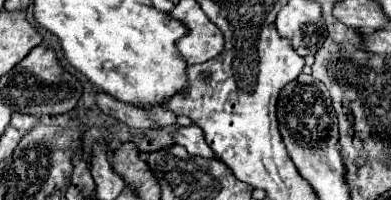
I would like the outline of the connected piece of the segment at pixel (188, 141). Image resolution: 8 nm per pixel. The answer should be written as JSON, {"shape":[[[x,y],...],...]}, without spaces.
{"shape":[[[189,125],[189,127],[179,127],[173,133],[173,139],[183,145],[189,155],[199,155],[199,157],[215,157],[211,147],[205,143],[205,135],[199,125]]]}

